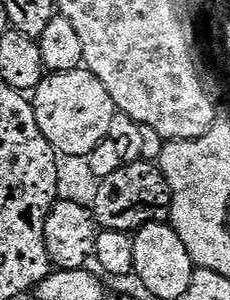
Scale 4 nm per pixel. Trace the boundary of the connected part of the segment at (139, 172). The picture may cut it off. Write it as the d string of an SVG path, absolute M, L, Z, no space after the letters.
M124 163L115 174L100 179L99 194L95 196L91 207L102 229L110 228L133 234L143 226L160 224L170 219L173 211L171 186L167 186L165 175L156 163L147 163Z

